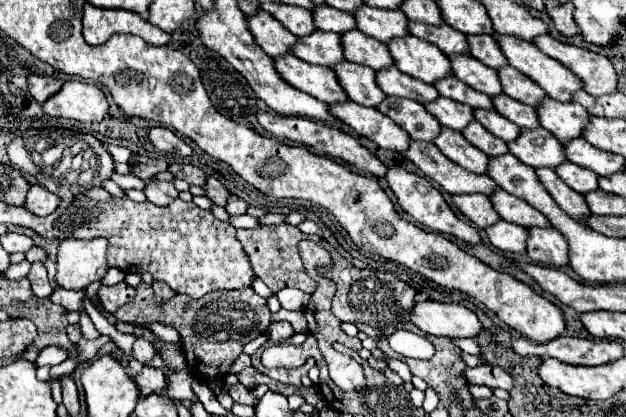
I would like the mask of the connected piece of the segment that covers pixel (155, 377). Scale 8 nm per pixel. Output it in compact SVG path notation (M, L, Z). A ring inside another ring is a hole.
M142 368L132 380L136 382L140 396L148 396L164 390L164 374L162 370L156 368Z

